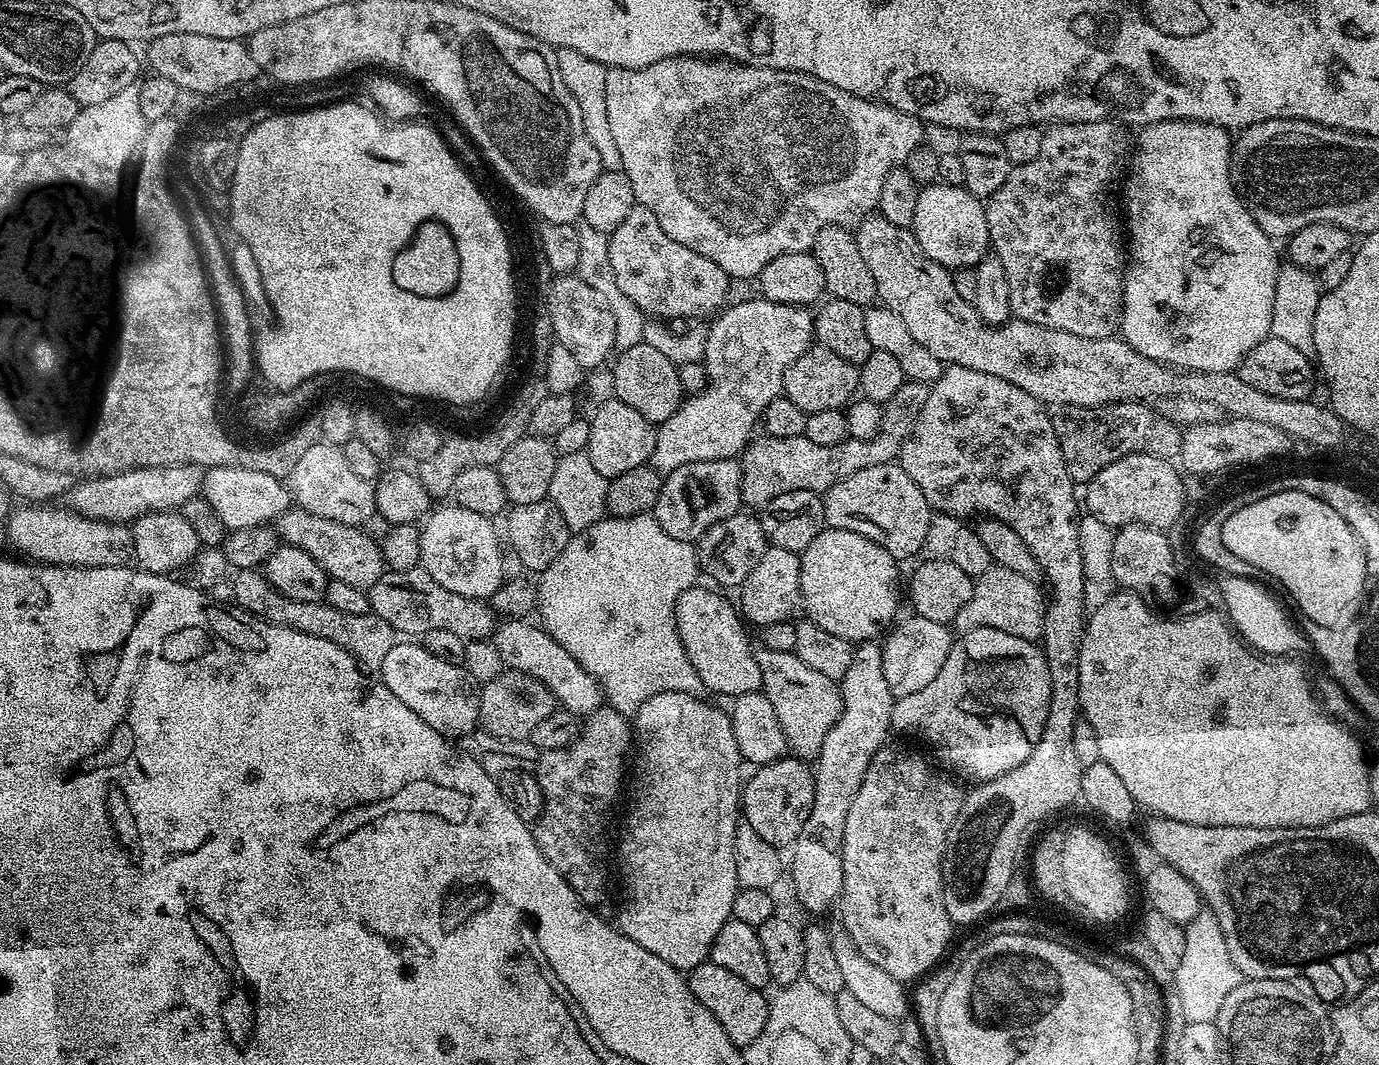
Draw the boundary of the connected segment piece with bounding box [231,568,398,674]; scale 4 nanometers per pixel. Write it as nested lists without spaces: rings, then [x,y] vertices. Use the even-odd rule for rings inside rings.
[[[241,568],[233,571],[231,576],[232,596],[236,599],[237,609],[246,611],[252,616],[258,616],[261,620],[268,621],[269,624],[286,626],[302,634],[314,634],[314,638],[326,638],[326,642],[334,642],[334,646],[342,646],[342,650],[346,650],[346,654],[355,658],[357,666],[365,674],[379,673],[387,652],[398,643],[398,633],[390,626],[390,622],[378,618],[371,610],[366,614],[346,614],[334,610],[334,606],[323,602],[296,602],[294,598],[286,598],[286,594],[278,594],[278,590],[274,590],[274,586],[270,586],[270,582],[264,577],[263,571],[255,568]]]

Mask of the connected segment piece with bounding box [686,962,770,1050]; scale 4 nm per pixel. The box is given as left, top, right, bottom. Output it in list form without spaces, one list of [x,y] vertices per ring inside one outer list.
[[[711,962],[691,969],[686,979],[694,998],[698,998],[698,1002],[702,1002],[702,1006],[706,1006],[714,1018],[718,1018],[718,1026],[726,1030],[726,1038],[730,1038],[730,1042],[734,1042],[737,1048],[747,1048],[750,1042],[754,1042],[754,1038],[758,1038],[758,1034],[762,1034],[762,1030],[766,1030],[770,1000],[767,995],[764,997],[765,993],[761,989],[742,982],[742,978],[730,974],[730,970]]]

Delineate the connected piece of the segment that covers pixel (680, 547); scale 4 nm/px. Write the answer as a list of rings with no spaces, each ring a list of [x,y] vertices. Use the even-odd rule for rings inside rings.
[[[651,514],[631,516],[630,518],[608,516],[598,521],[594,526],[575,533],[562,550],[562,554],[558,558],[554,558],[550,567],[539,573],[535,605],[538,613],[540,612],[538,620],[542,627],[580,663],[582,670],[589,672],[600,683],[603,699],[620,712],[634,714],[640,709],[642,702],[646,702],[659,692],[681,692],[682,694],[703,697],[706,692],[704,683],[702,678],[698,678],[694,666],[690,666],[690,658],[686,658],[686,650],[682,646],[680,635],[676,629],[676,600],[681,592],[685,592],[686,589],[697,583],[696,576],[698,577],[698,561],[695,547],[689,541],[670,538],[670,534],[666,534],[666,530],[662,530],[662,526],[658,526],[655,516]]]

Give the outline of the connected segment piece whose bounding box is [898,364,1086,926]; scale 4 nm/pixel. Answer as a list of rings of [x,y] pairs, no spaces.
[[[949,364],[945,367],[944,373],[938,379],[933,380],[928,393],[926,394],[926,402],[922,406],[922,410],[918,410],[918,418],[914,422],[914,426],[910,430],[908,437],[902,442],[900,447],[900,455],[898,463],[902,470],[906,470],[906,474],[910,474],[910,478],[914,481],[914,486],[918,486],[918,490],[922,490],[922,494],[926,498],[928,507],[937,513],[949,512],[952,516],[972,516],[983,514],[985,517],[1001,520],[1010,526],[1010,530],[1014,530],[1014,534],[1018,534],[1018,538],[1022,538],[1022,542],[1026,542],[1026,546],[1030,546],[1030,554],[1034,554],[1034,558],[1038,558],[1040,563],[1040,571],[1043,579],[1048,579],[1047,591],[1050,595],[1046,600],[1044,609],[1044,634],[1042,637],[1042,647],[1044,657],[1046,658],[1046,666],[1050,670],[1050,698],[1048,699],[1048,713],[1046,714],[1046,726],[1040,735],[1040,741],[1034,746],[1034,750],[1030,754],[1030,758],[1026,758],[1026,762],[1022,762],[1022,766],[1014,766],[1014,770],[1010,770],[1006,774],[1002,774],[993,780],[986,780],[975,785],[976,788],[971,793],[965,795],[964,805],[958,814],[958,818],[954,822],[954,826],[950,830],[950,834],[946,838],[946,850],[944,851],[944,901],[946,902],[946,910],[950,914],[953,925],[972,924],[975,920],[980,920],[988,911],[995,909],[995,902],[1001,897],[1009,881],[1010,870],[1014,867],[1015,856],[1022,850],[1024,835],[1028,832],[1031,824],[1036,824],[1039,820],[1047,818],[1051,812],[1056,812],[1059,808],[1064,808],[1067,804],[1072,804],[1075,800],[1081,799],[1080,782],[1082,779],[1082,765],[1078,762],[1078,754],[1074,754],[1074,726],[1077,720],[1081,719],[1080,699],[1078,698],[1078,658],[1080,657],[1080,647],[1082,646],[1082,638],[1084,637],[1084,626],[1086,623],[1086,611],[1084,612],[1084,587],[1086,581],[1084,571],[1082,570],[1082,550],[1080,549],[1080,539],[1078,538],[1078,511],[1076,512],[1076,504],[1078,508],[1078,496],[1072,493],[1074,482],[1068,473],[1066,462],[1062,458],[1062,450],[1058,446],[1058,438],[1054,434],[1054,426],[1052,425],[1053,413],[1049,411],[1046,405],[1038,398],[1034,398],[1034,394],[1026,394],[1026,390],[1018,390],[1018,386],[1014,386],[1010,382],[1006,382],[1002,378],[994,378],[994,374],[982,374],[982,370],[970,370],[966,366],[958,366],[957,364]]]

